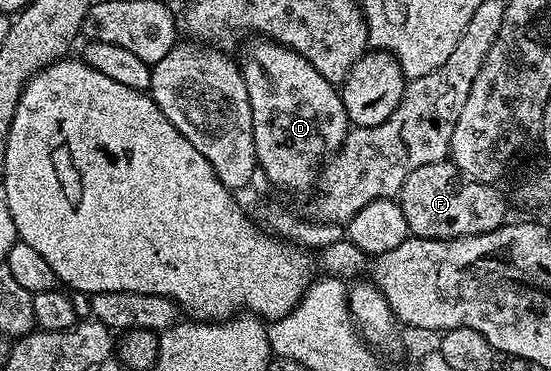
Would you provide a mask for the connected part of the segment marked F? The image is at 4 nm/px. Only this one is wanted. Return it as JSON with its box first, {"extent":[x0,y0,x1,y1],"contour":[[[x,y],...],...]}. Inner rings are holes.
{"extent":[397,159,508,241],"contour":[[[449,159],[417,167],[405,179],[397,202],[398,212],[413,237],[448,241],[454,237],[481,235],[493,231],[508,220],[507,201],[495,185],[469,179]]]}

